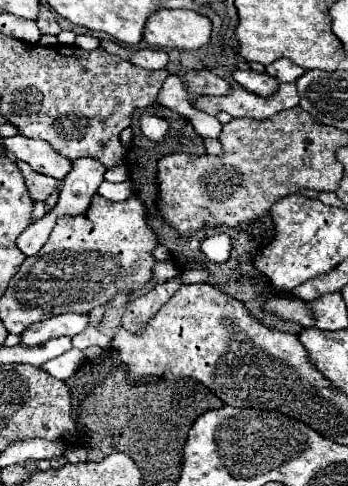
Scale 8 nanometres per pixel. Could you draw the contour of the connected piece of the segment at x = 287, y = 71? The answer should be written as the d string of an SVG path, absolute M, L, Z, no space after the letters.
M280 58L280 60L272 62L272 64L268 64L266 72L270 76L276 76L280 82L296 82L306 70L302 66L298 66L298 64L294 64L292 60L288 60L288 58Z

